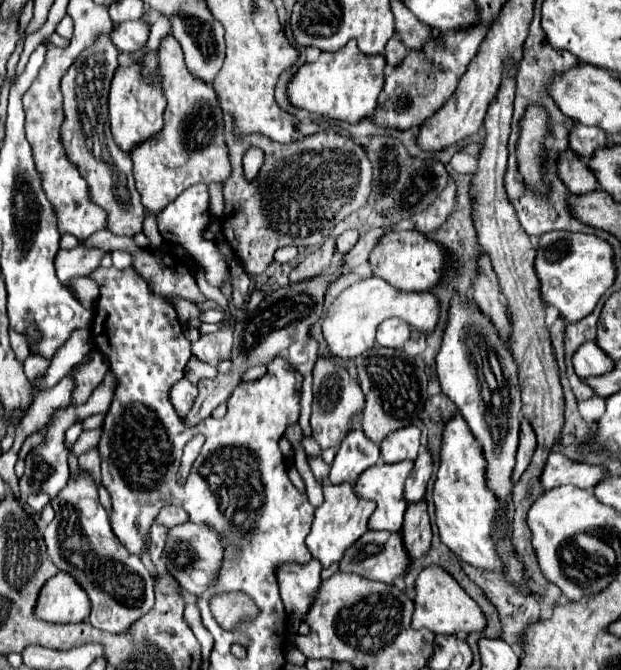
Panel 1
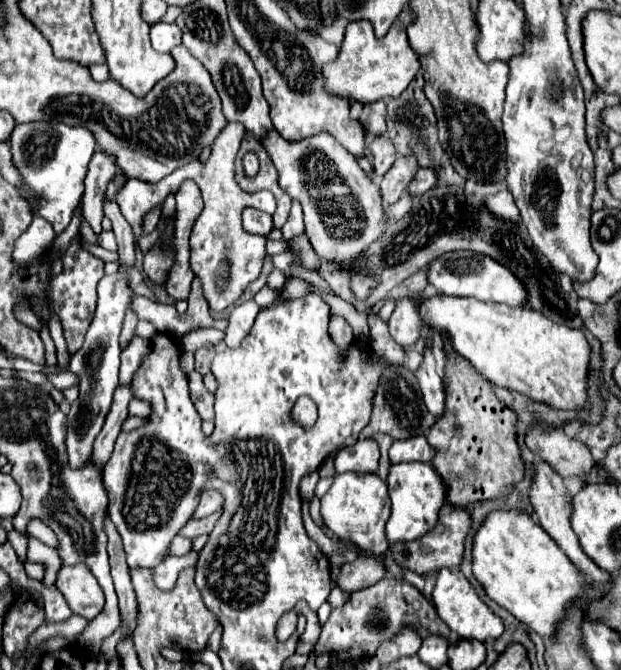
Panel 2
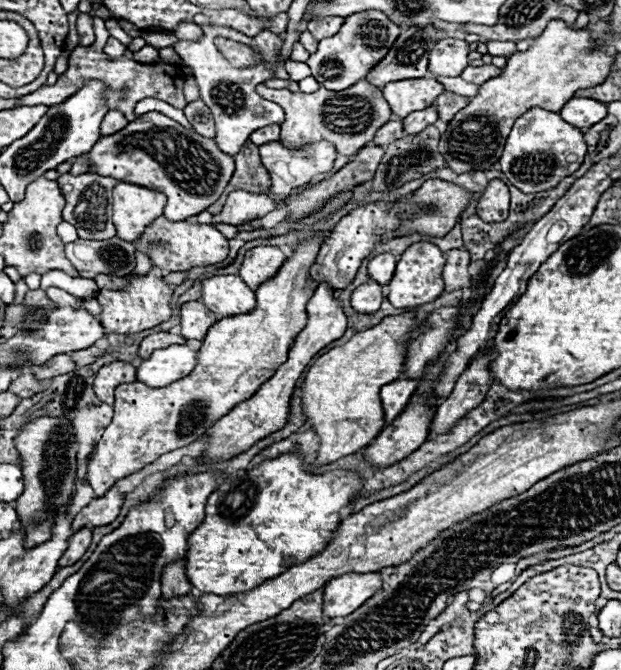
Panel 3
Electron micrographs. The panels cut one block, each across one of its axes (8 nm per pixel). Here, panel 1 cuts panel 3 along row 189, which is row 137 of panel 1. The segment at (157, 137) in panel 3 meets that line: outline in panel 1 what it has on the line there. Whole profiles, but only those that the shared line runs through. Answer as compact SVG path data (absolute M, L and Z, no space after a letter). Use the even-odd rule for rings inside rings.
M168 32L160 40L158 48L160 58L160 74L166 90L166 112L164 112L164 130L158 138L150 138L130 154L134 164L134 180L136 188L142 196L142 204L152 212L150 218L144 220L142 232L150 240L150 250L160 250L164 240L156 228L156 212L168 206L182 190L198 182L226 182L230 176L230 158L228 146L224 142L224 112L218 106L218 96L214 88L200 78L194 78L190 70L186 70L182 46Z

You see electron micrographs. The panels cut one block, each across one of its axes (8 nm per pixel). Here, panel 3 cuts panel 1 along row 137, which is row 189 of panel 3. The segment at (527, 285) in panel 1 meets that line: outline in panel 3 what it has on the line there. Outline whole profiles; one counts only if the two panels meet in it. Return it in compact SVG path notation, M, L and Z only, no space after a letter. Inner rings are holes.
M490 180L482 198L478 200L478 216L482 220L506 220L510 210L510 190L502 180Z

